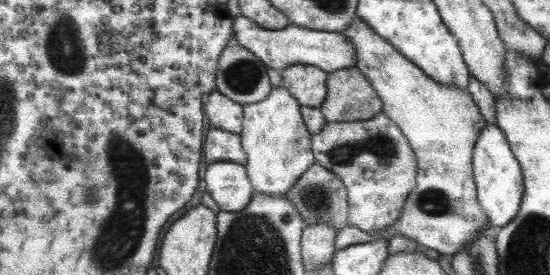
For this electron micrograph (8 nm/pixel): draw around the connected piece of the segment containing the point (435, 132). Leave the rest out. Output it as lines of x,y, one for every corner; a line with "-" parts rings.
355,16
352,24
341,33
346,38
352,39
354,51
358,56
356,67
362,74
367,75
377,94
380,95
384,103
381,112
401,127
405,137
409,139
409,145
415,151
417,188
406,200
404,209
401,210
401,217
398,217
388,229
382,232
364,232
349,224
337,232
336,251
364,242
374,242
377,238
389,241
394,235
401,234
410,240
415,240
419,244
419,249
432,248
436,252
450,256
461,252
472,241
476,241
486,227
492,227
488,215
478,200
477,183
473,175
473,152
478,137
487,125
480,107
474,102
473,95
468,90
462,90
457,86
446,86
430,78
421,67
401,55
396,47
382,38
365,20

